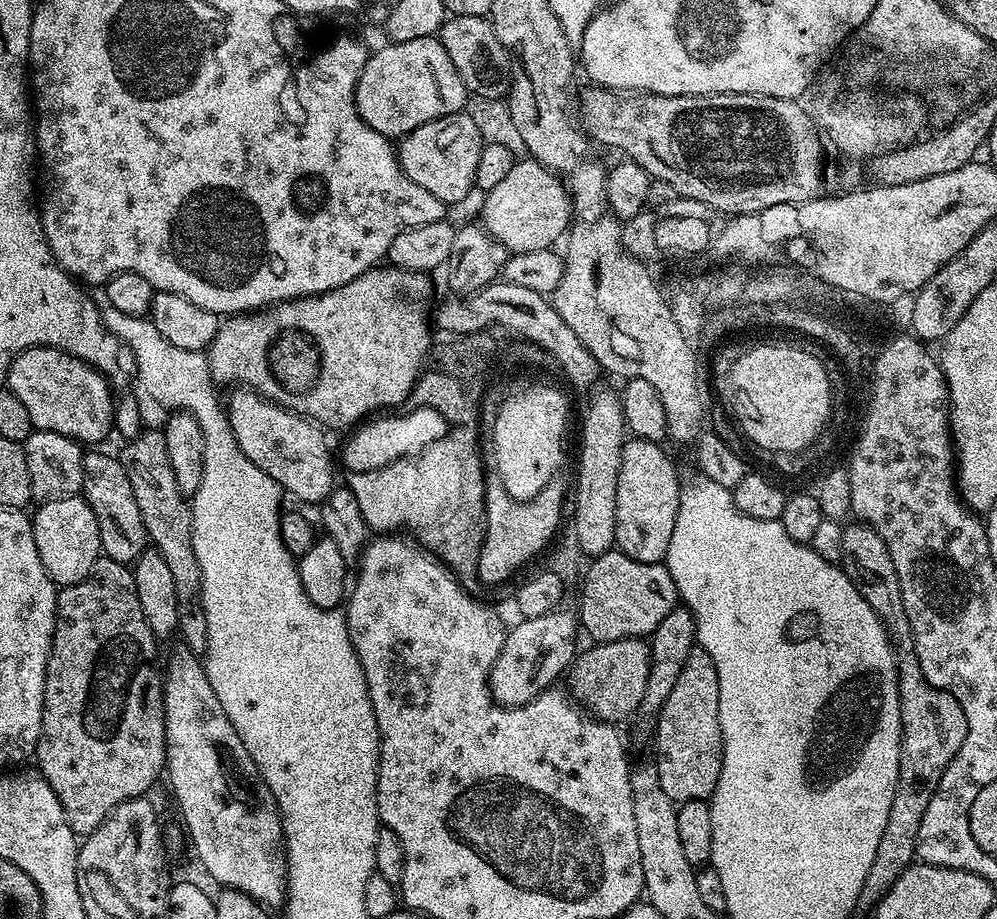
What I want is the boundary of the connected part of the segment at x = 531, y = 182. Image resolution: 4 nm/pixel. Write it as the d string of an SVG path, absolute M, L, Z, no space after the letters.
M531 158L517 159L514 170L510 170L510 174L498 186L494 186L494 190L487 192L483 199L484 209L480 212L481 218L479 217L482 226L498 242L502 242L502 246L506 246L509 253L552 248L555 240L564 232L564 219L567 216L569 219L573 211L563 179L552 169Z

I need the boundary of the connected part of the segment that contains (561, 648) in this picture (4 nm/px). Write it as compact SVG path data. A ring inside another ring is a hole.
M553 610L541 616L529 616L521 619L507 629L506 640L509 645L520 644L520 660L516 656L501 655L491 673L492 699L497 704L515 706L533 700L545 688L551 688L556 679L567 673L571 663L578 655L576 648L576 632L578 633L578 616L575 611L560 612ZM516 672L516 676L514 673Z

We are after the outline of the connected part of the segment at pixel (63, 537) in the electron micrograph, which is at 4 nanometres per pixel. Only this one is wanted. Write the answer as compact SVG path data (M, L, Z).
M80 494L59 496L57 500L46 500L39 505L40 508L31 517L32 529L34 530L34 546L38 546L38 558L42 558L42 566L52 583L57 586L77 584L90 574L96 560L101 559L102 549L100 546L100 523L89 506L87 500Z

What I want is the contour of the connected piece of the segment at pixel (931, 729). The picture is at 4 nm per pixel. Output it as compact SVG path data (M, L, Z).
M851 523L843 525L838 563L850 582L854 582L858 594L870 602L874 614L878 614L886 630L896 654L900 703L898 782L890 802L890 818L886 818L878 850L874 850L874 858L869 863L860 891L860 896L869 896L875 902L888 893L888 887L917 859L916 839L918 826L922 826L922 814L926 814L926 806L930 806L930 798L934 798L934 790L938 790L938 782L946 766L950 766L954 754L962 750L968 727L966 714L962 714L962 706L958 706L956 699L946 690L931 684L922 674L922 666L916 657L916 644L912 641L910 618L906 618L906 606L902 606L900 579L884 539L869 524Z

